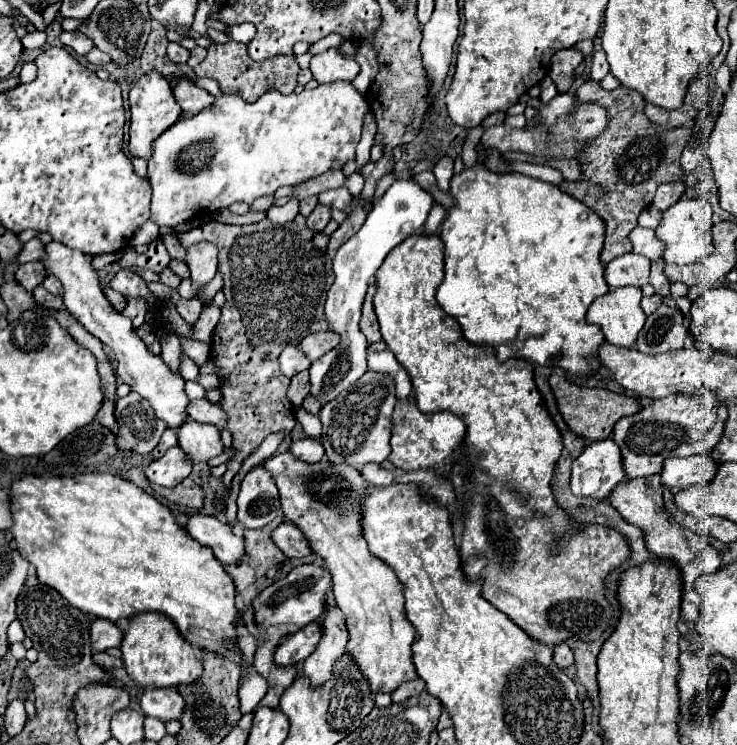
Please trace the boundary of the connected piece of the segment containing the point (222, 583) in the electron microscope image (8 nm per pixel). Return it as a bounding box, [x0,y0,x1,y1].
[10,473,244,651]

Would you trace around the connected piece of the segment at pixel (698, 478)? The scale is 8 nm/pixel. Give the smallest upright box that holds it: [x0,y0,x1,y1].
[662,455,718,489]

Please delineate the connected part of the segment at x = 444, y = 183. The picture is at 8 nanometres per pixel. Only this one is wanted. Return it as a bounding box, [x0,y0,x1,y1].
[434,157,454,191]

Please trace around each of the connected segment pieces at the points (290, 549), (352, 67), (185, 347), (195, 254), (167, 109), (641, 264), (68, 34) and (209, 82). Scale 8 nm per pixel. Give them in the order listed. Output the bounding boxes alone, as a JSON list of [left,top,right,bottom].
[[272,521,312,557],[310,49,360,83],[180,337,210,365],[184,241,218,297],[128,71,182,157],[604,253,650,287],[60,31,94,55],[196,78,222,97]]

